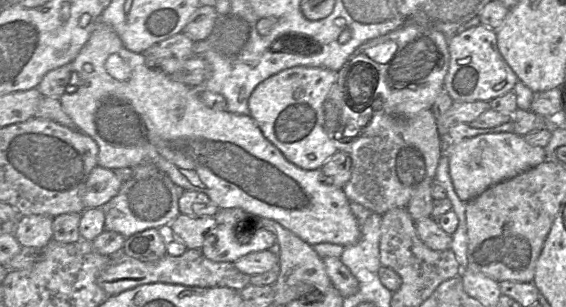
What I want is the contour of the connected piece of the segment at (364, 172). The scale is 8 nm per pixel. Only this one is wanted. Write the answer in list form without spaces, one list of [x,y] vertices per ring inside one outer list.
[[[379,98],[370,107],[374,109],[371,120],[358,136],[347,143],[339,142],[344,138],[339,131],[350,134],[357,126],[339,124],[333,132],[328,129],[328,133],[338,150],[346,152],[351,158],[351,177],[343,187],[349,201],[384,215],[393,208],[407,207],[411,197],[421,187],[433,184],[443,154],[443,139],[431,108],[410,117],[402,117],[386,113]]]

